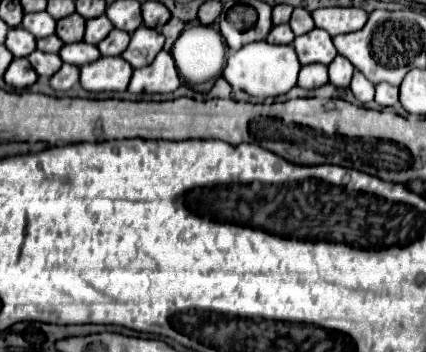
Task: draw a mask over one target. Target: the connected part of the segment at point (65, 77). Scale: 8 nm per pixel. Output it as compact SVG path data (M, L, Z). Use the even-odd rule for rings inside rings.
M62 65L60 71L56 71L50 77L50 87L56 91L68 91L74 83L78 83L80 69L76 65Z

